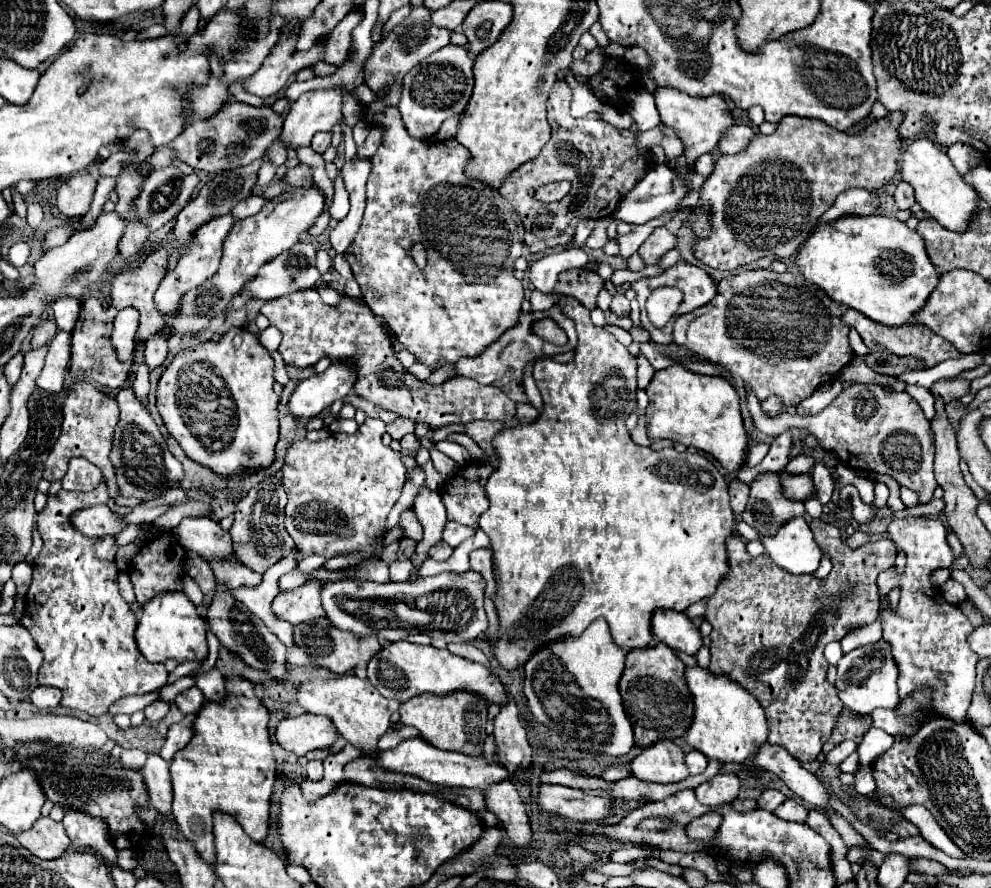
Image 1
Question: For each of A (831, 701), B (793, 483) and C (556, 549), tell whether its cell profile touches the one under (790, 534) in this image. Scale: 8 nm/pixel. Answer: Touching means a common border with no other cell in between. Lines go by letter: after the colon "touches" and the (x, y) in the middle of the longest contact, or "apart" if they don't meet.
A: touches (784, 568)
B: apart
C: touches (734, 526)

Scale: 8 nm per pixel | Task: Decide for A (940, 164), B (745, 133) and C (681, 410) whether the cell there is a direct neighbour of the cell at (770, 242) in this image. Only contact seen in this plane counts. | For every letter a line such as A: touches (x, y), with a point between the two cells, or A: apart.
A: touches (900, 155)
B: touches (742, 150)
C: apart

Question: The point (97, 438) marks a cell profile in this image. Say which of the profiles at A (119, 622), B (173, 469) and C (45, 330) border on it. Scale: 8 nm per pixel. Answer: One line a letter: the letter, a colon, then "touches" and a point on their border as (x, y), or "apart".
A: touches (107, 486)
B: touches (111, 446)
C: apart

